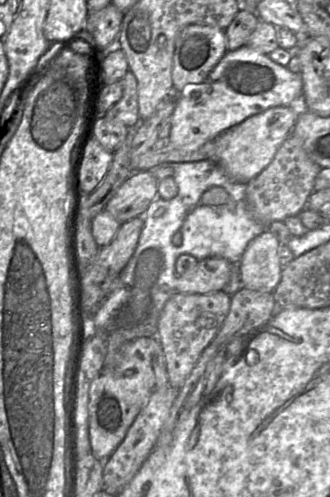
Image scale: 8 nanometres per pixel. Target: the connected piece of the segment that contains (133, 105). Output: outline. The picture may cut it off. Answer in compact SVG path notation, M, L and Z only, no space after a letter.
M128 71L119 82L123 89L122 98L104 116L127 127L133 127L139 123L138 83L131 71Z

